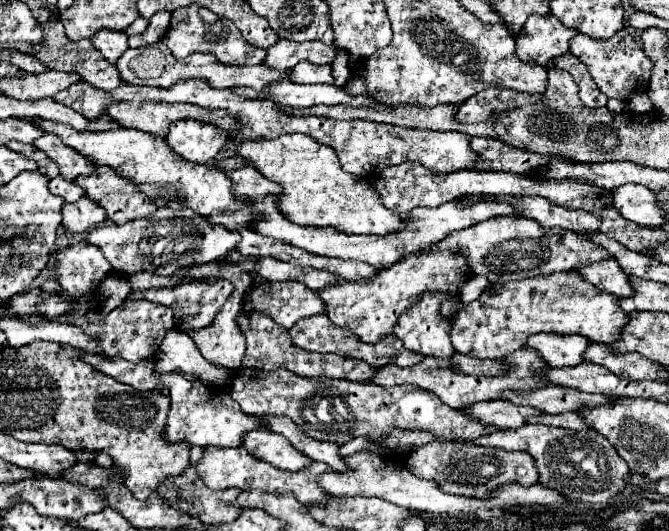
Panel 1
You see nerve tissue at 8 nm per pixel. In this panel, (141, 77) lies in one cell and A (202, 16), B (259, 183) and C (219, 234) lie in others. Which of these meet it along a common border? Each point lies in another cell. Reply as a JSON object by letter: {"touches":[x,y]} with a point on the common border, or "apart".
{"A":{"touches":[209,54]},"B":"apart","C":"apart"}

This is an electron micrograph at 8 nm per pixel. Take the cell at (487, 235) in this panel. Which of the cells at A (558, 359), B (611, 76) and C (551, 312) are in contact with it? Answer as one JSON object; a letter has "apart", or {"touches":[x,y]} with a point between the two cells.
{"A":"apart","B":"apart","C":{"touches":[533,276]}}

